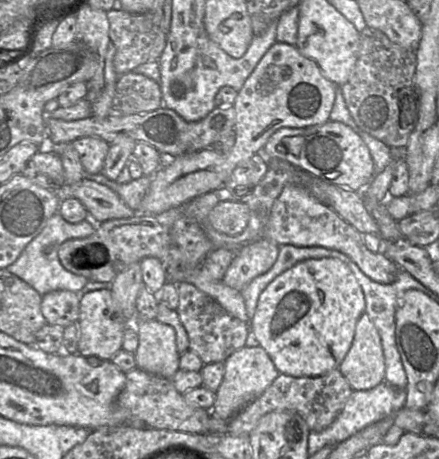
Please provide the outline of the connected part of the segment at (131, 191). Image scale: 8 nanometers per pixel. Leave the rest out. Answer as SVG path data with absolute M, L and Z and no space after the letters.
M86 172L85 178L113 190L121 198L121 200L134 211L139 209L141 201L148 192L151 182L151 177L143 176L137 180L119 184L114 180L108 179L101 173L88 174Z

